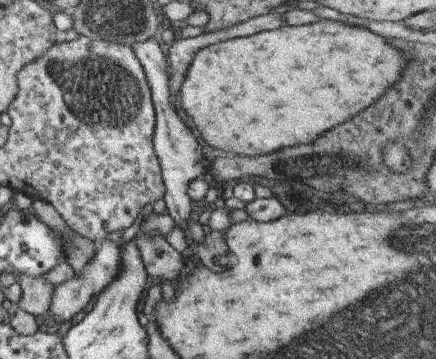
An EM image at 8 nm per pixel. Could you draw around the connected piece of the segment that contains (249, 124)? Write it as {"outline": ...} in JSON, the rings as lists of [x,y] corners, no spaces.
{"outline":[[[323,18],[311,25],[281,26],[201,49],[187,69],[181,88],[181,107],[197,129],[203,144],[256,158],[289,145],[309,143],[317,135],[331,131],[331,127],[363,113],[371,103],[403,79],[407,61],[407,55],[401,49],[395,49],[387,37],[379,36],[363,26]]]}

